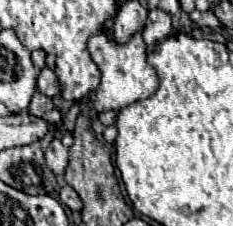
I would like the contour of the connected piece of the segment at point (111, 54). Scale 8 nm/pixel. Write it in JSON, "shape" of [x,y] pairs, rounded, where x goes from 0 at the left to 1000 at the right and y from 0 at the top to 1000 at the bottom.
{"shape":[[[459,88],[442,142],[425,142],[416,159],[399,159],[382,177],[391,248],[433,310],[433,372],[399,434],[399,478],[416,496],[451,496],[451,487],[511,496],[519,478],[536,478],[588,442],[639,434],[674,398],[674,372],[682,372],[665,310],[622,265],[631,230],[622,230],[622,186],[605,177],[605,142],[588,142],[545,195],[519,204],[476,177],[476,142],[485,142],[476,124],[485,124],[485,88]]]}

